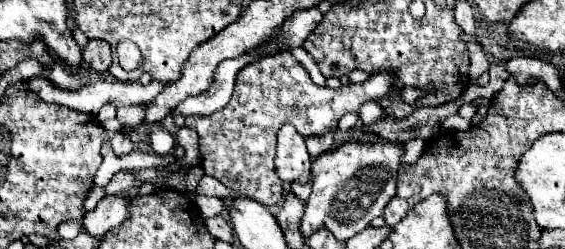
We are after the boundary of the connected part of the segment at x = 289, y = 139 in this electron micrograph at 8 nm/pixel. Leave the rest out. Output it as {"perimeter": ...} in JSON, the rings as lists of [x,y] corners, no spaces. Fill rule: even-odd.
{"perimeter":[[[282,125],[278,131],[274,169],[282,183],[308,183],[310,181],[310,155],[306,151],[304,137],[290,125]]]}

